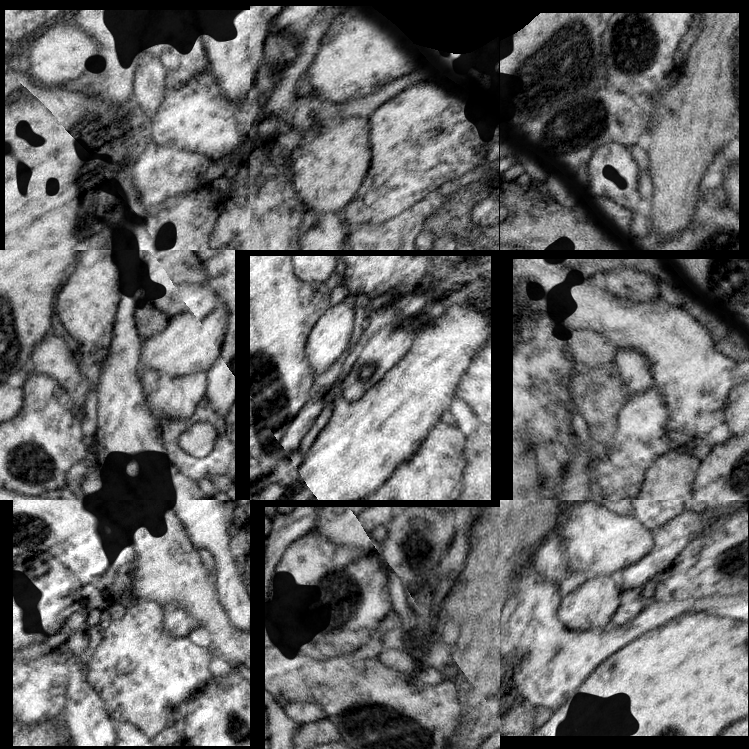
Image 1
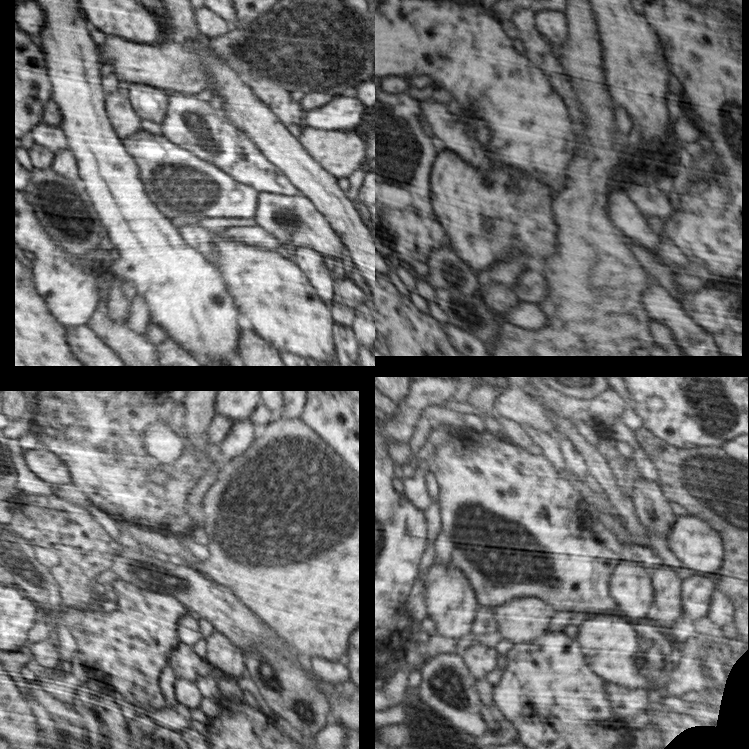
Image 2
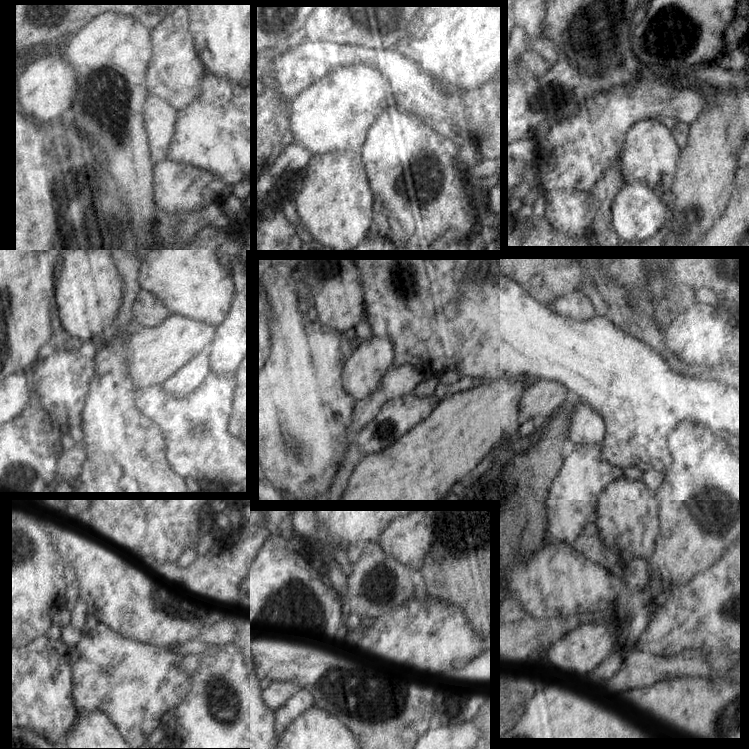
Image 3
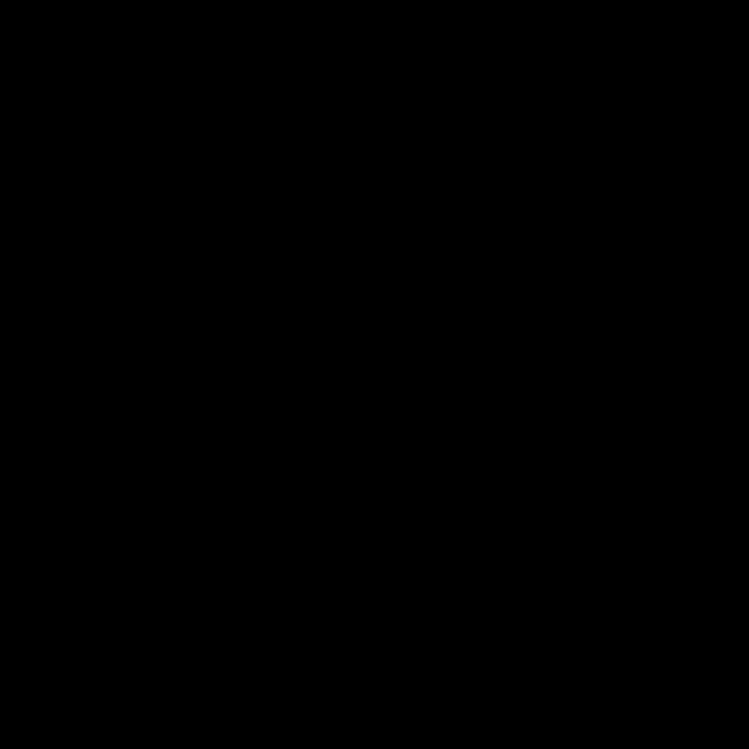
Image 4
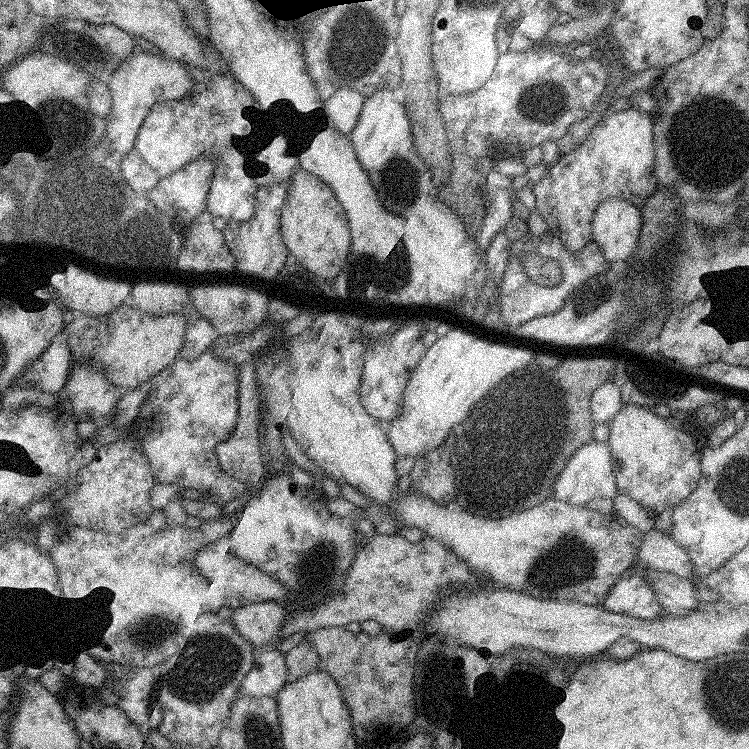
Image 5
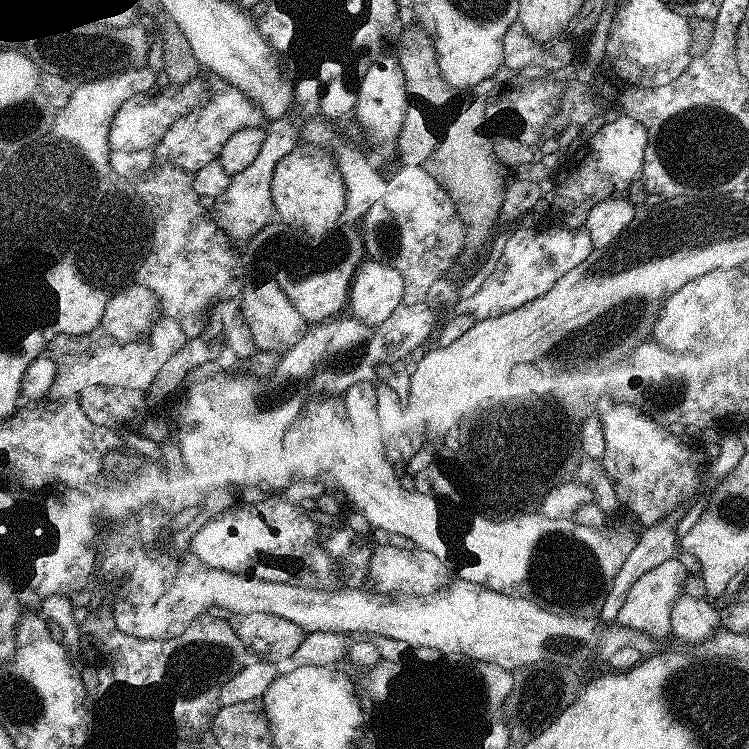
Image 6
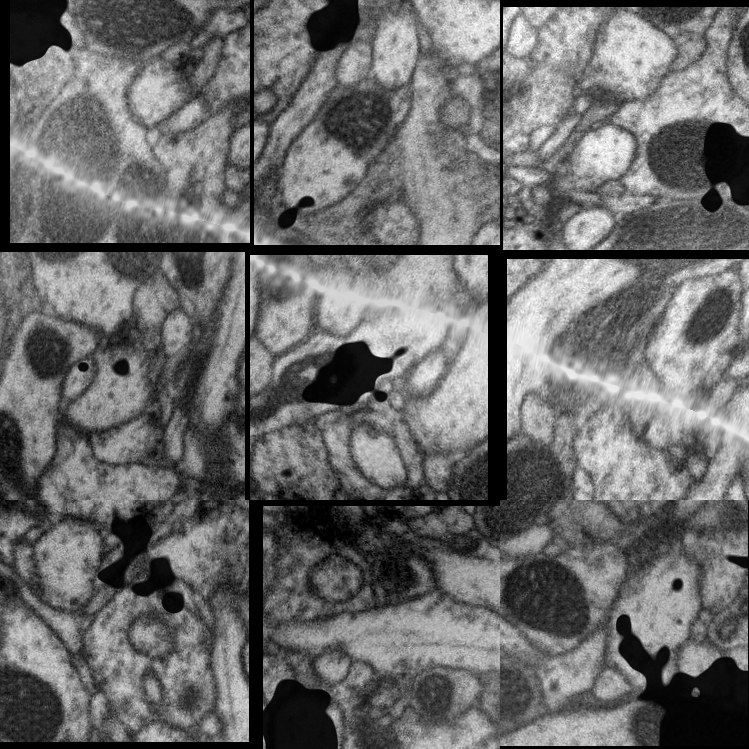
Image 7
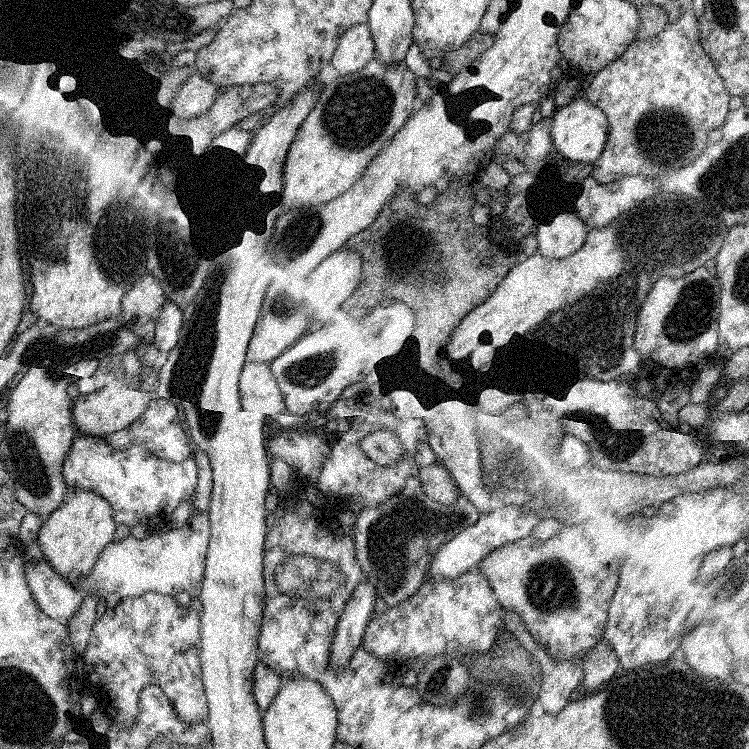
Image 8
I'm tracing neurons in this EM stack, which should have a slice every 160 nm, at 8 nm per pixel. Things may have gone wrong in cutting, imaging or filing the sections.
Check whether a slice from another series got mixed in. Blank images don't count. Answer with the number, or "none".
2

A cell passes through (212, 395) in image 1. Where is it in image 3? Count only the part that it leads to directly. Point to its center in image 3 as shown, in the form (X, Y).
(236, 334)

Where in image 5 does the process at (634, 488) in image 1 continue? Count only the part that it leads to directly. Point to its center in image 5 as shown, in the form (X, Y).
(590, 473)

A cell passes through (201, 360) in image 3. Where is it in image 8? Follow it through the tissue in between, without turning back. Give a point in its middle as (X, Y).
(170, 323)

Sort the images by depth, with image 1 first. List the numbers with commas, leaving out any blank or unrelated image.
1, 3, 5, 6, 7, 8

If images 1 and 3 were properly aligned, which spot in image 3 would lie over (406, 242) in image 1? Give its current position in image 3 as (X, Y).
(422, 303)

